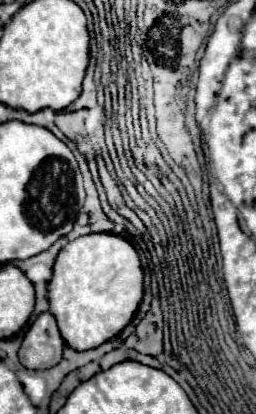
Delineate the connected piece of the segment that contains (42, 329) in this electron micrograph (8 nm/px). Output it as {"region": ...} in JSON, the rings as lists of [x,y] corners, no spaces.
{"region":[[[41,313],[27,329],[19,361],[27,369],[49,369],[61,361],[65,341],[57,329],[55,317],[51,313]]]}

